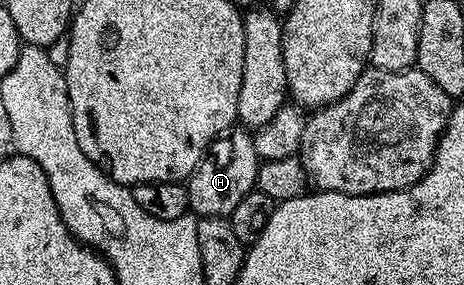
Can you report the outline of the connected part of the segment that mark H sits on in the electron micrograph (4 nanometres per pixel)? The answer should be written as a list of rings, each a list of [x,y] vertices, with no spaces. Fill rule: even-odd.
[[[231,130],[218,136],[210,143],[202,161],[194,168],[194,172],[185,181],[189,211],[195,217],[224,216],[229,218],[232,210],[249,192],[255,191],[258,183],[258,165],[253,135],[249,131]]]

